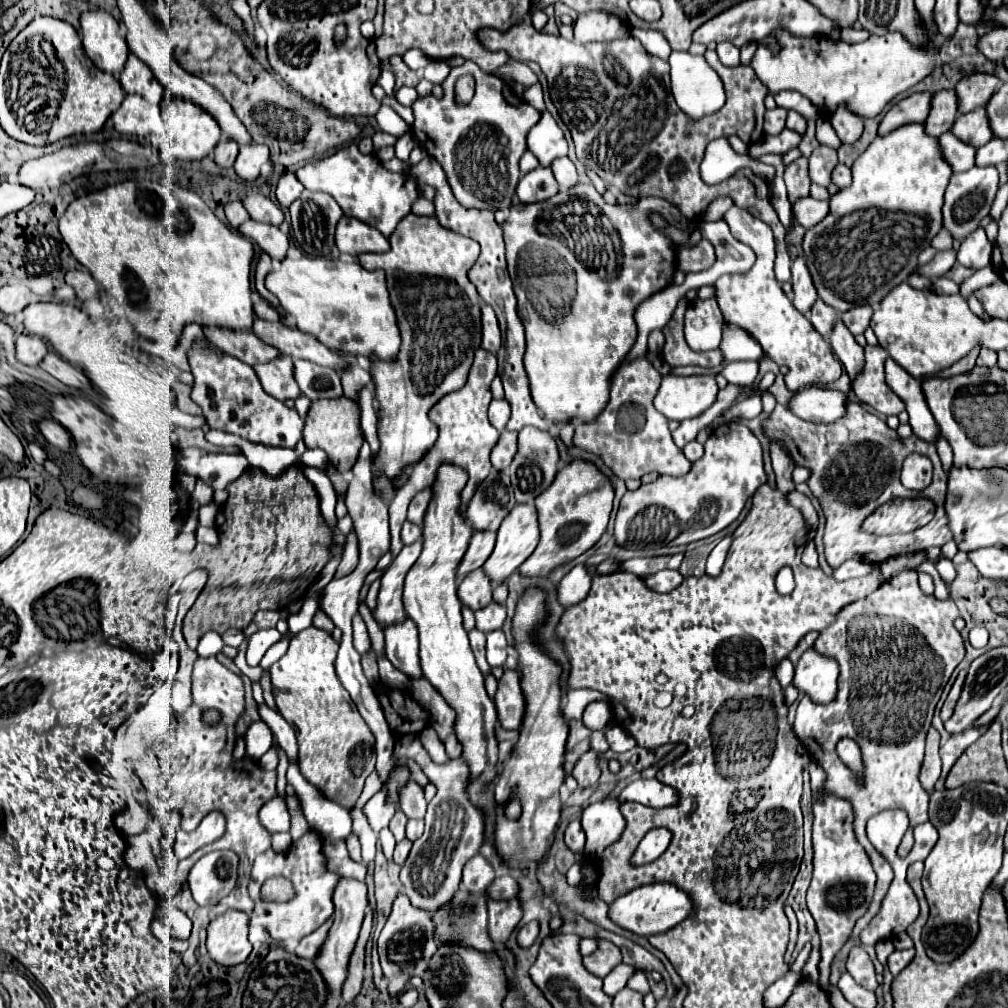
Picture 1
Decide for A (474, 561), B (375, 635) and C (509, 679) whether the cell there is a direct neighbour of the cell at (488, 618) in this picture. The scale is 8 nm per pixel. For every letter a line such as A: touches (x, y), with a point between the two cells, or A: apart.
A: apart
B: apart
C: apart

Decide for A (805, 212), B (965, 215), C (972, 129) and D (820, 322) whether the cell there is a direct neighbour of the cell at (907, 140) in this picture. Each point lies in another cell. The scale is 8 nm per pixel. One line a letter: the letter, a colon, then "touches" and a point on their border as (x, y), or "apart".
A: touches (821, 219)
B: touches (943, 201)
C: apart
D: touches (829, 305)

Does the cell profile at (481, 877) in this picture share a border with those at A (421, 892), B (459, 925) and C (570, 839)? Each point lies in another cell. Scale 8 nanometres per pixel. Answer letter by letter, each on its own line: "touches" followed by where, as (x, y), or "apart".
A: touches (464, 866)
B: touches (471, 892)
C: apart

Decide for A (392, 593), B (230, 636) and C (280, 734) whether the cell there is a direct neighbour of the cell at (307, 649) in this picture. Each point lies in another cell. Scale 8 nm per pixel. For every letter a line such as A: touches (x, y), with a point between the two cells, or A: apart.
A: apart
B: apart
C: touches (294, 731)

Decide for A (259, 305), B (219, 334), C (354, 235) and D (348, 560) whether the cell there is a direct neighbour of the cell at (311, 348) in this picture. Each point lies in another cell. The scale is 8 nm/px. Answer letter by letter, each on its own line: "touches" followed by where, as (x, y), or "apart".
A: touches (267, 320)
B: touches (266, 342)
C: apart
D: apart

